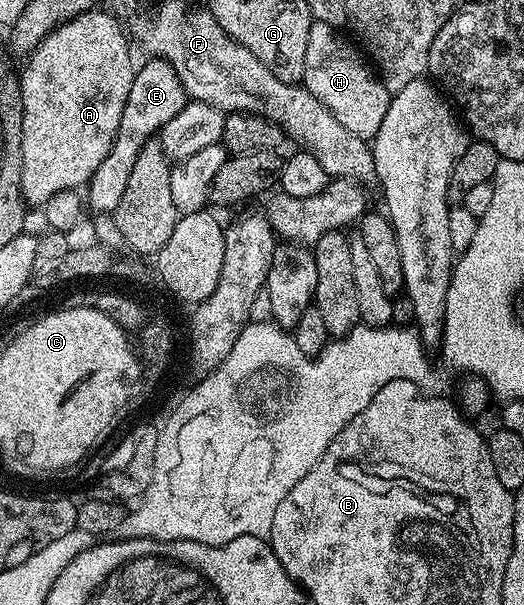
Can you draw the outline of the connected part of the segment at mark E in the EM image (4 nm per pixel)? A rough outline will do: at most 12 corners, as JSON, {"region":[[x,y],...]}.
{"region":[[149,58],[107,158],[87,185],[88,207],[116,212],[139,150],[183,110],[183,82]]}

